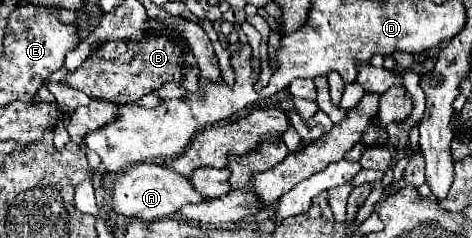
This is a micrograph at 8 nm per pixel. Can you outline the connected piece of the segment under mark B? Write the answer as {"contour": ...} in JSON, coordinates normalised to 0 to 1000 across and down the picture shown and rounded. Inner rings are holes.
{"contour":[[[307,139],[294,172],[227,172],[210,189],[193,239],[133,340],[197,416],[222,416],[235,433],[282,433],[286,416],[337,374],[350,349],[383,357],[388,340],[388,206],[375,164],[345,139]]]}

